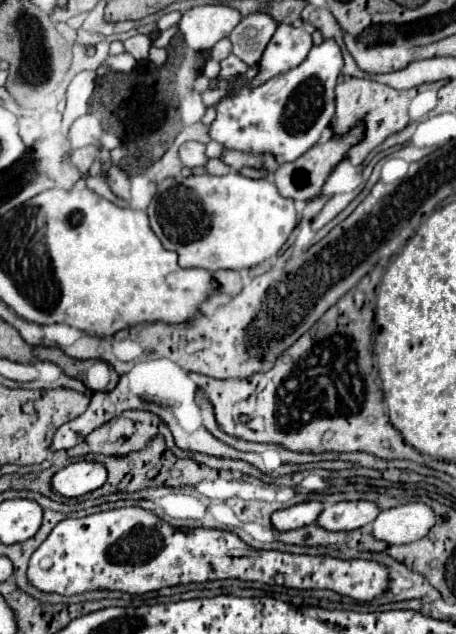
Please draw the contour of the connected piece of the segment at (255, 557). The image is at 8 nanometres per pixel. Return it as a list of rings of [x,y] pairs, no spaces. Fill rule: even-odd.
[[[136,506],[62,520],[38,546],[28,564],[28,582],[36,590],[64,596],[84,594],[90,590],[144,594],[166,586],[226,578],[260,580],[270,586],[300,590],[328,588],[362,602],[388,590],[388,570],[378,562],[252,550],[232,532],[210,528],[174,530],[152,512]]]

